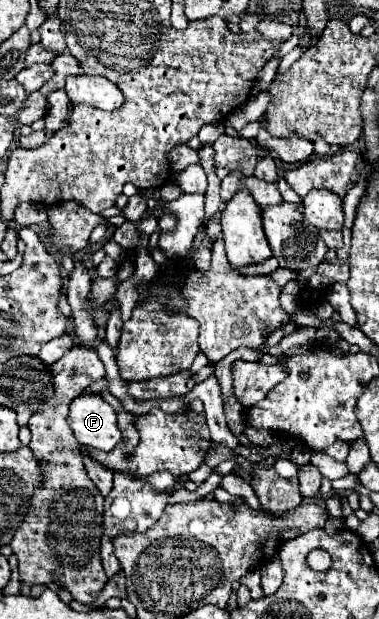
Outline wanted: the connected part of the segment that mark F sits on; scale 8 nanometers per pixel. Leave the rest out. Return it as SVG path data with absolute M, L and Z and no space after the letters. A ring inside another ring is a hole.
M81 394L69 404L69 426L81 446L111 452L121 442L115 410L99 394Z

